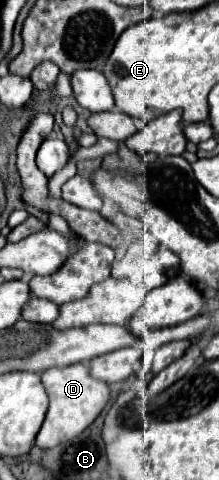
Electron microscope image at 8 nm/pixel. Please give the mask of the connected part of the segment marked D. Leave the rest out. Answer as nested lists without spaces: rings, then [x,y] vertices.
[[[74,364],[74,366],[64,366],[64,368],[54,366],[42,372],[42,384],[50,396],[50,408],[36,436],[36,446],[40,448],[54,448],[78,436],[100,416],[100,412],[110,400],[110,386],[102,380],[92,378],[88,364]]]

